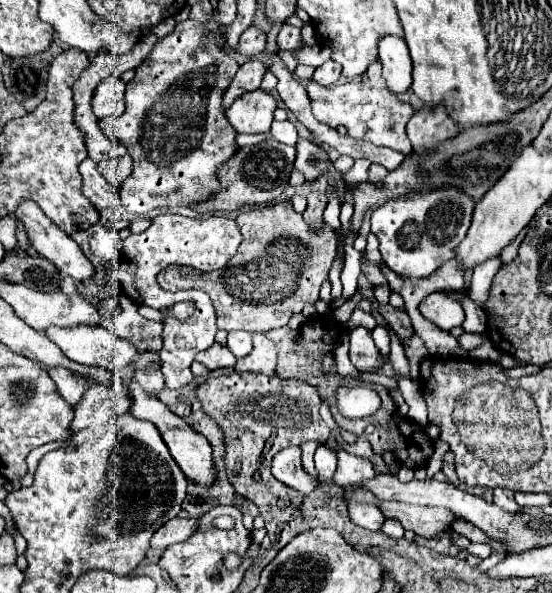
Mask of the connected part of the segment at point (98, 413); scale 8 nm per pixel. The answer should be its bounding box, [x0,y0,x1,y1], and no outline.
[70,365,132,435]

